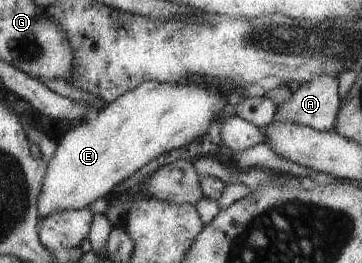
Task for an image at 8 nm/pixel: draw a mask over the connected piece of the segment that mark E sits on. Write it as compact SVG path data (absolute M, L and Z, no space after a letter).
M148 80L125 91L92 116L86 117L80 125L60 135L60 139L56 141L56 149L46 161L47 170L37 195L39 220L52 212L86 208L98 197L108 198L112 195L111 189L116 183L129 177L150 160L204 135L210 123L219 119L225 111L223 105L229 106L225 103L224 96L210 84L205 86L193 82L177 85L176 82L160 83Z

